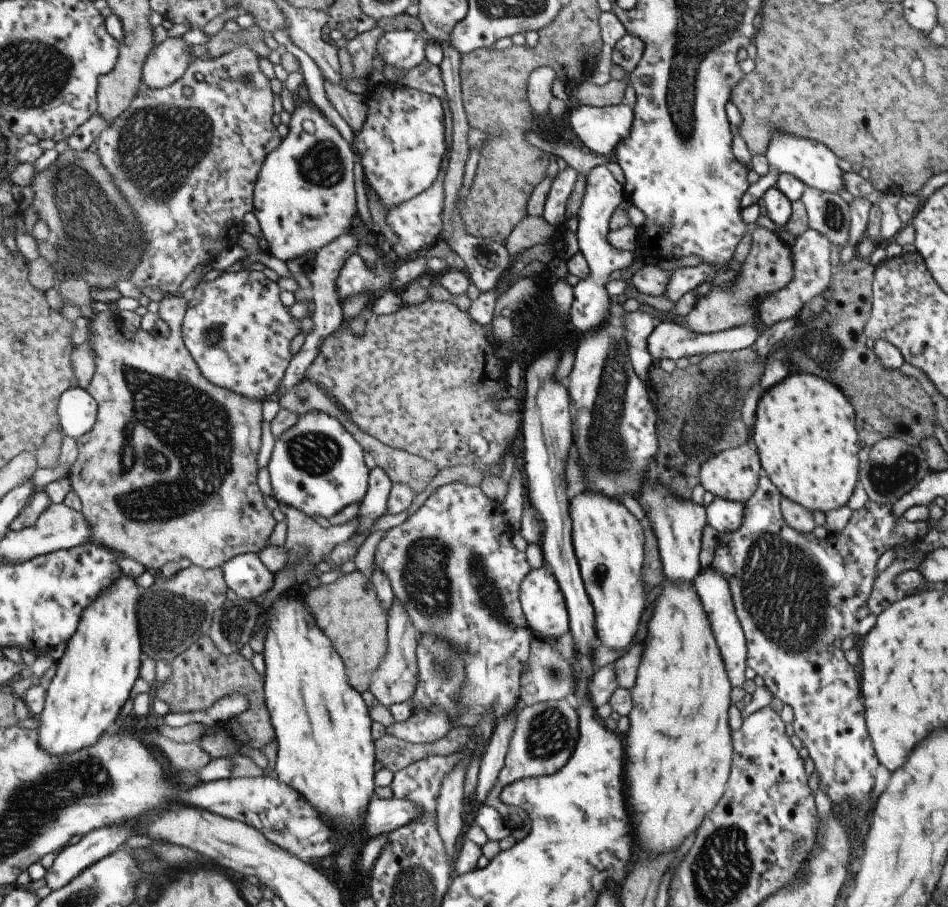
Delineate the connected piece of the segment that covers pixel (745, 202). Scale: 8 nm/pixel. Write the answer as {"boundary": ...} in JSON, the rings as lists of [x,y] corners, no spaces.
{"boundary":[[[773,132],[769,142],[767,142],[767,150],[765,150],[764,156],[767,160],[767,166],[769,166],[769,172],[765,176],[759,177],[758,181],[749,185],[747,190],[743,192],[740,200],[741,208],[747,208],[747,206],[755,204],[769,186],[775,186],[777,177],[781,173],[795,176],[806,187],[820,191],[835,194],[840,190],[845,190],[843,171],[837,165],[837,156],[829,151],[827,147],[814,140],[789,136],[789,134],[783,134],[783,132]]]}

